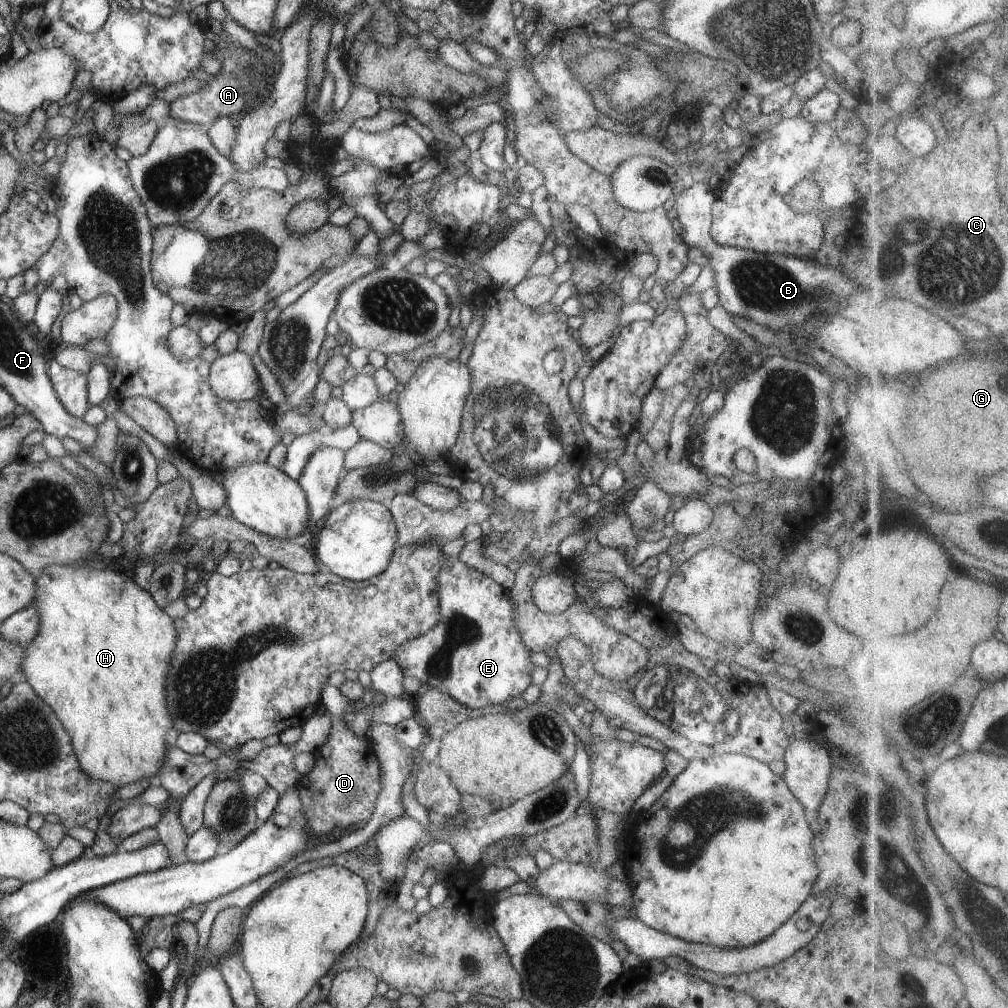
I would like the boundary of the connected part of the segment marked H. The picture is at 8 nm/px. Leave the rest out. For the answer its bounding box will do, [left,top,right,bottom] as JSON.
[23,565,178,788]

